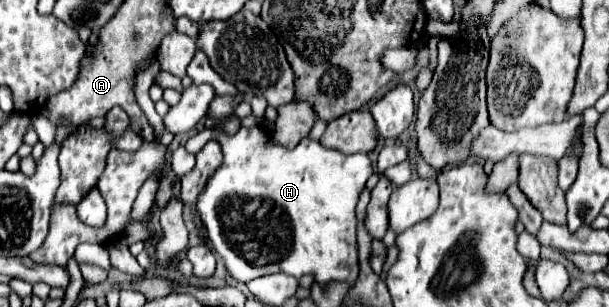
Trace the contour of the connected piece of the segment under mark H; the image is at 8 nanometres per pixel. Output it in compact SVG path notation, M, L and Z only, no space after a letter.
M241 127L237 133L225 133L221 129L205 129L189 139L191 147L195 141L215 139L223 149L223 163L207 179L205 189L197 197L197 213L207 227L209 243L217 255L225 261L229 275L241 283L269 273L287 273L293 277L313 275L315 281L349 281L351 285L359 275L357 261L357 217L355 205L365 181L373 173L371 161L365 153L343 155L333 149L325 149L319 141L305 137L297 147L287 149L271 141L269 131L255 127Z

